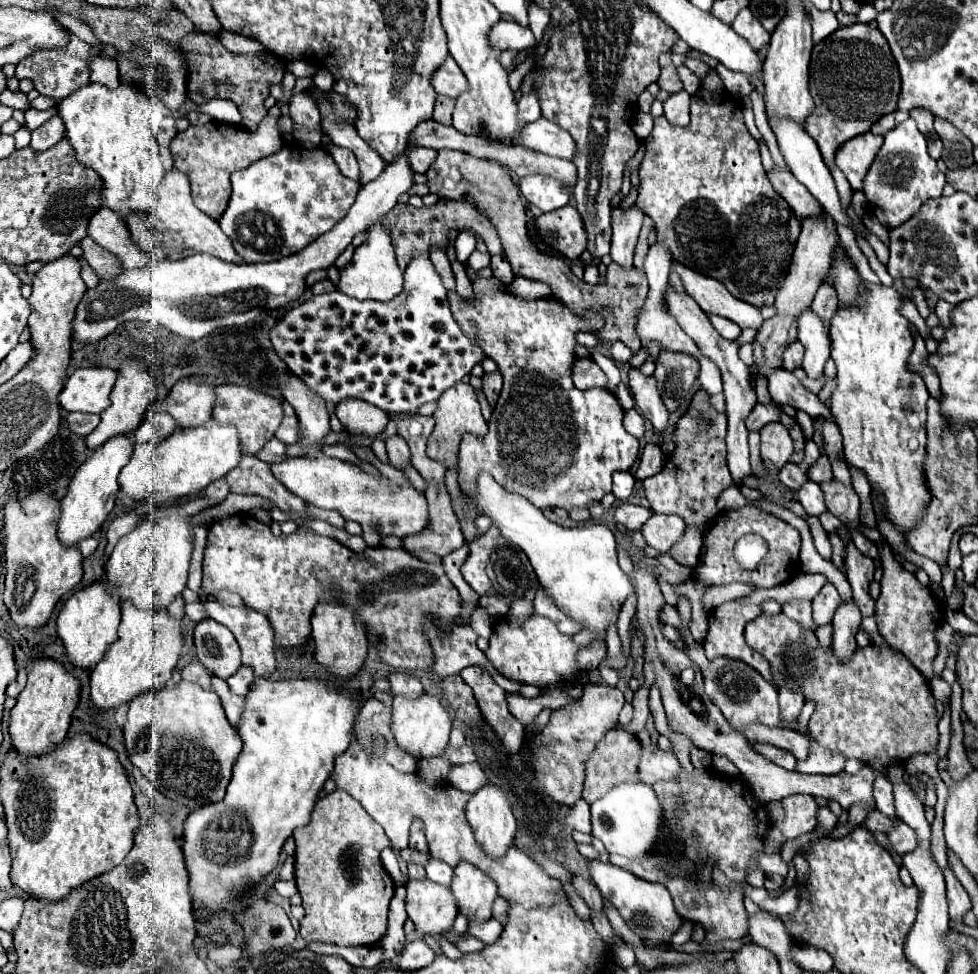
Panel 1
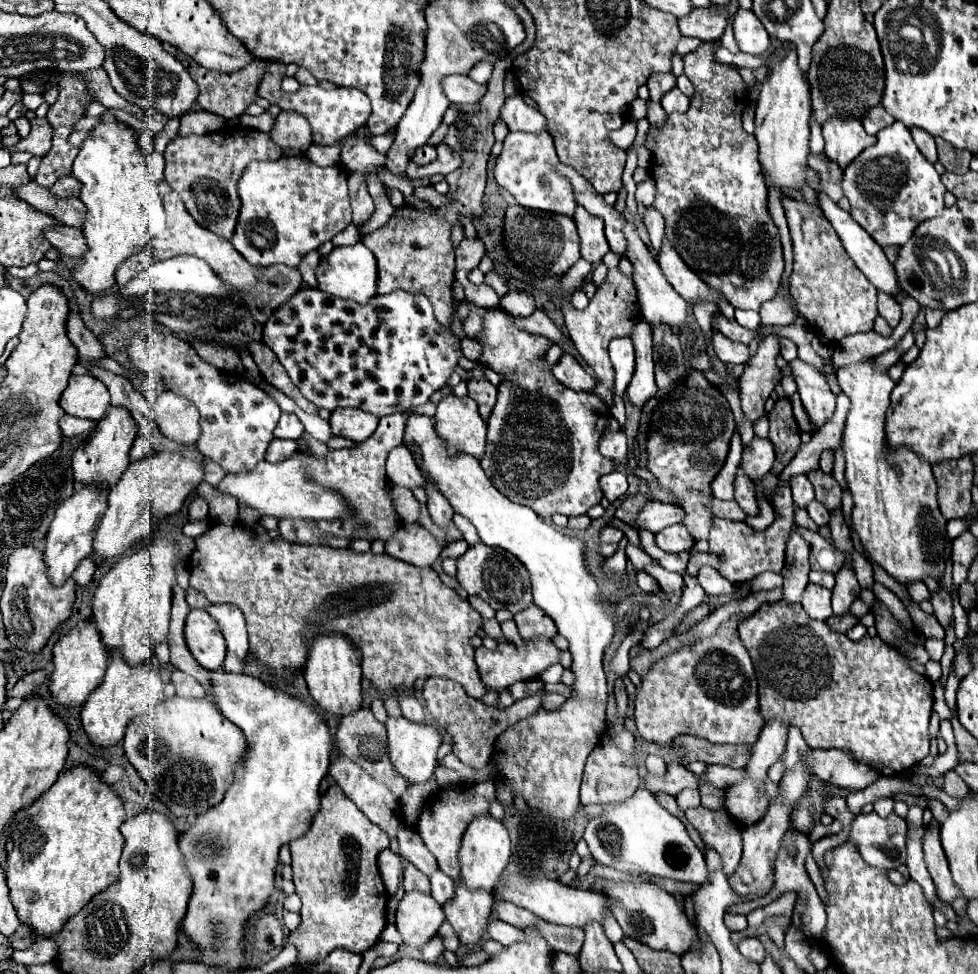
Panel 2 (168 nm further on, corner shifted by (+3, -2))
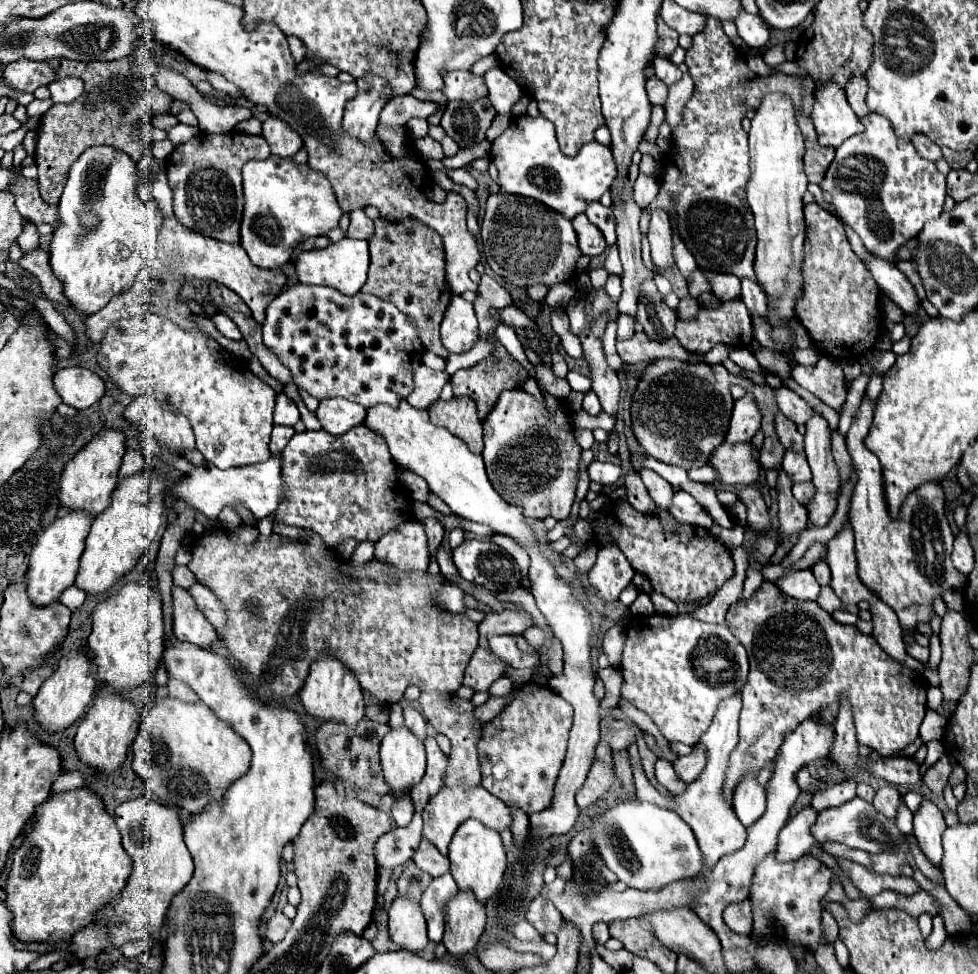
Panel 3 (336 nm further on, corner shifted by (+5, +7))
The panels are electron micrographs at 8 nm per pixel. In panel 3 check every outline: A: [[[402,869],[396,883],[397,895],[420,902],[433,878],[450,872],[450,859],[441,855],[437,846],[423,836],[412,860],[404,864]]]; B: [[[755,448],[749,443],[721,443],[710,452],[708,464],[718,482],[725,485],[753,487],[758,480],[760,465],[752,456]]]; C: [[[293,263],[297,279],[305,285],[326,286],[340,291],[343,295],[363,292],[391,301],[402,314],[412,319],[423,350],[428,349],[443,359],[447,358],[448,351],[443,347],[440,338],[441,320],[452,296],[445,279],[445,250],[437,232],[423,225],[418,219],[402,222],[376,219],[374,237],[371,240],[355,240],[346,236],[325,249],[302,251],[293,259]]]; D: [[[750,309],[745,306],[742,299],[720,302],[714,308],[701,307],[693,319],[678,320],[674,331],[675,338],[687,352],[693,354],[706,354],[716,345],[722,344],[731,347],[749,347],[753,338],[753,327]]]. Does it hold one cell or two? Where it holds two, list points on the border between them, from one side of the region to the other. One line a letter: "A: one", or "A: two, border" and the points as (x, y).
A: two, border (411, 860), (422, 869), (433, 877)
B: one
C: two, border (368, 241), (369, 263), (366, 278), (360, 287), (360, 291)
D: one

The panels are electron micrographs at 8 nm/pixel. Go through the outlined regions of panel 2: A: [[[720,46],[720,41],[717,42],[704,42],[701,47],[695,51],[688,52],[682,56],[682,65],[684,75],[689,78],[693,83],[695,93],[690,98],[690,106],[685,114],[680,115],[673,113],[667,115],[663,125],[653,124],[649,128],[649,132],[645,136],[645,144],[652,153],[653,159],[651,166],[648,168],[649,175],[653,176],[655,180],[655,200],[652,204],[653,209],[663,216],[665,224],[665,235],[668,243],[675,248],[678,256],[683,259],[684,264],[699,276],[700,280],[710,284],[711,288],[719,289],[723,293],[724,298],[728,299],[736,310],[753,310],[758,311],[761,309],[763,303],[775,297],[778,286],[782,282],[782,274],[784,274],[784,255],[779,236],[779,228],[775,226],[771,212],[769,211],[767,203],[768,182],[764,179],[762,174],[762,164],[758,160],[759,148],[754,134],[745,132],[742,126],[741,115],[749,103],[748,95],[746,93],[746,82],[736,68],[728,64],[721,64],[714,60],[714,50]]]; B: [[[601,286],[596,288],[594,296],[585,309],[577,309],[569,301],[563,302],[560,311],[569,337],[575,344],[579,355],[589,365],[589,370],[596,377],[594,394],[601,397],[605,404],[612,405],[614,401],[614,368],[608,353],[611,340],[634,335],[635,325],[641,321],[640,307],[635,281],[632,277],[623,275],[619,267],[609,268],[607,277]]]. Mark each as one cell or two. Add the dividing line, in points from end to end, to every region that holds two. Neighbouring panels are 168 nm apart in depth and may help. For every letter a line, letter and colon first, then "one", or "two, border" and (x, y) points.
A: one
B: one

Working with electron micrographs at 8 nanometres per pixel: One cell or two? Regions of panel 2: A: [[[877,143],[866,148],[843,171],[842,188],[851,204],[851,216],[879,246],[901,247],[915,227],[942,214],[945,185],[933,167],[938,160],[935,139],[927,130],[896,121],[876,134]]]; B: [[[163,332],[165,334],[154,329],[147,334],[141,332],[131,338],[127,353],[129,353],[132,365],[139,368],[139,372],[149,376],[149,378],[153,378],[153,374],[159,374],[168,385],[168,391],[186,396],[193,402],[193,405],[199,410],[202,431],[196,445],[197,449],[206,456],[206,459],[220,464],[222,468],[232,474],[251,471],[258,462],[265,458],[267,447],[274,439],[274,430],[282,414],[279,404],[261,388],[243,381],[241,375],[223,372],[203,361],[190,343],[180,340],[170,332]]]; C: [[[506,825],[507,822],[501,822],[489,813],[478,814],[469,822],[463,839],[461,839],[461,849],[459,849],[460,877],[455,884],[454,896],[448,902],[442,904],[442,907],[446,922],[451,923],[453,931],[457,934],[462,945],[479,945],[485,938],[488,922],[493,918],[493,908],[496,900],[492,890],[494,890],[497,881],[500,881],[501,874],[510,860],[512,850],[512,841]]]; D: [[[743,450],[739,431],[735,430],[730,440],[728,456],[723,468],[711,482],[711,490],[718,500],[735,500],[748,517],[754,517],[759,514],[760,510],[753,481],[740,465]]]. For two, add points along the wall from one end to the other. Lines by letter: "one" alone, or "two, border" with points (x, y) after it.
A: two, border (910, 127), (912, 139), (918, 150), (932, 163)
B: one
C: two, border (460, 876), (470, 889), (482, 888), (491, 892)
D: two, border (739, 464), (735, 470), (733, 481), (734, 499)

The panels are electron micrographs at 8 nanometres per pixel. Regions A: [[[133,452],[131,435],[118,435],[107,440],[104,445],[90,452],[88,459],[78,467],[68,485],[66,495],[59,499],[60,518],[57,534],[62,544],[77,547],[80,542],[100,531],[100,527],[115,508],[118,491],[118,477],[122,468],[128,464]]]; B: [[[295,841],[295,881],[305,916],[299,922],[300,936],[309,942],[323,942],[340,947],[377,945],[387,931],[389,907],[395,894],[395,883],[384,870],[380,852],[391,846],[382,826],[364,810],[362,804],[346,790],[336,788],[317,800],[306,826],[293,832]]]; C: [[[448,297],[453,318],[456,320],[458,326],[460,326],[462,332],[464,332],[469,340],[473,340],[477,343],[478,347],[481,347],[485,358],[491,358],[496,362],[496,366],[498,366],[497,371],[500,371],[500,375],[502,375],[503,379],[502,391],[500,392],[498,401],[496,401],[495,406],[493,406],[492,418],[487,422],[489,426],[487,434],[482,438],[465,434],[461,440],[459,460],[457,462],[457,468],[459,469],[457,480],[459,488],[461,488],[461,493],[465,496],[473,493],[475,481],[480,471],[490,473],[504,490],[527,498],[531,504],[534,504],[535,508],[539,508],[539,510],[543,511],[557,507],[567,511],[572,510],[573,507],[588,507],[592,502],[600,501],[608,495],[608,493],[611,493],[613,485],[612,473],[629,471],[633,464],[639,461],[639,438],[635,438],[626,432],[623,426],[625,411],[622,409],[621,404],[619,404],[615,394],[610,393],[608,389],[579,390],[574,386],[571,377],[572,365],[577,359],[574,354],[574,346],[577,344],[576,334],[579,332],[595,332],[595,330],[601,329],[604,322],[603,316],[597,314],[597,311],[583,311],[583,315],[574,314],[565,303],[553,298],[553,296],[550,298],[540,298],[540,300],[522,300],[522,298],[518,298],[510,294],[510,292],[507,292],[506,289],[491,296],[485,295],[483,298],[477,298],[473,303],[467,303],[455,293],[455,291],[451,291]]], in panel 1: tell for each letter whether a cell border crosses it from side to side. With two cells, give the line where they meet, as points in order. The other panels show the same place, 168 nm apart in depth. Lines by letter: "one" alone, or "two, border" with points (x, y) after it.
A: one
B: one
C: one

